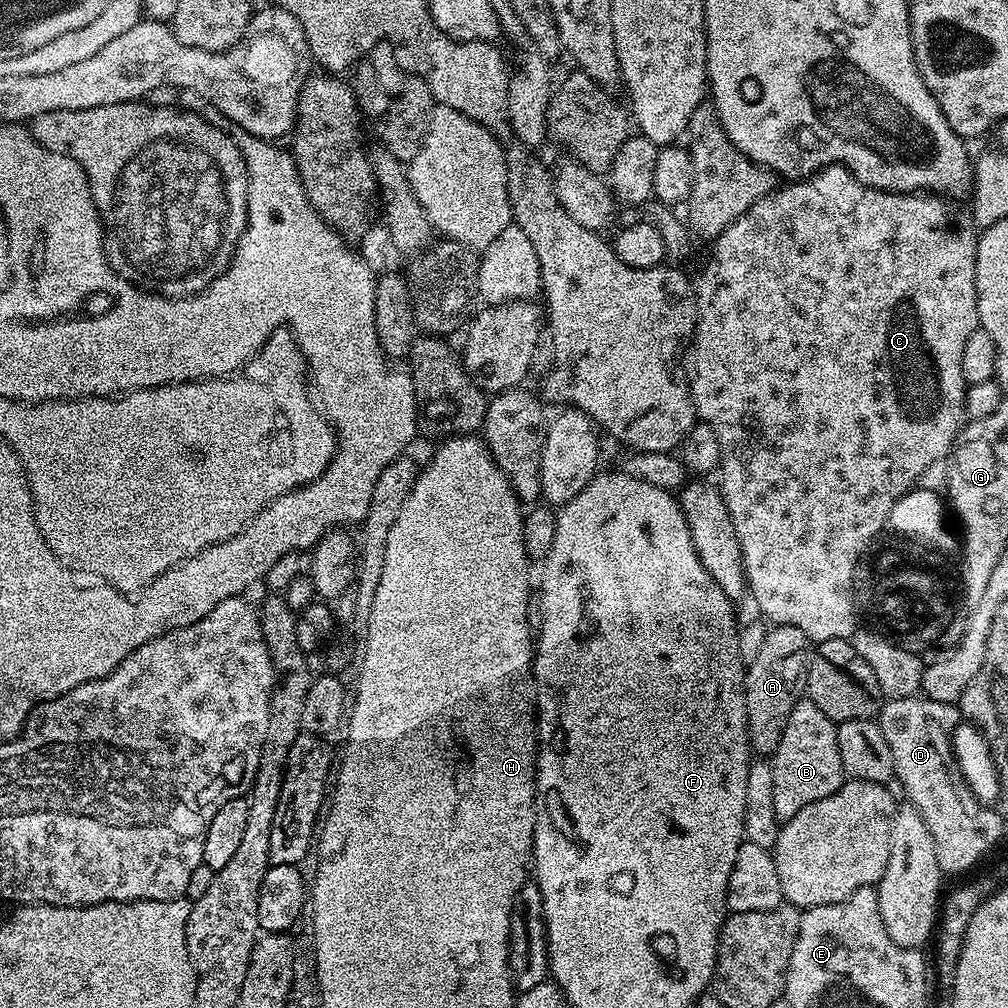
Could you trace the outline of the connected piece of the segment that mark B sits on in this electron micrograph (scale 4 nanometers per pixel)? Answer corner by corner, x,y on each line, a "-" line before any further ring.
807,698
801,700
790,710
790,718
786,722
786,730
782,730
782,742
778,742
778,750
771,757
772,773
774,774
774,814
781,822
794,818
802,806
810,806
810,802
818,802
818,798
826,798
839,790
845,782
842,758
838,754
838,738
836,724
814,702

